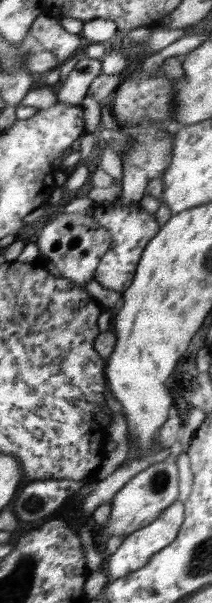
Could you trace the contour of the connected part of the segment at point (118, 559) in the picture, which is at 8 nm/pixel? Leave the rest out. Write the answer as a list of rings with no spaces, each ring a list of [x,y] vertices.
[[[178,499],[170,507],[166,507],[156,519],[152,520],[152,523],[128,534],[118,549],[113,554],[110,554],[110,558],[108,559],[107,577],[110,581],[120,579],[120,577],[124,577],[132,573],[132,571],[144,567],[152,555],[156,555],[158,551],[164,549],[164,547],[172,543],[173,539],[176,539],[183,521],[184,502],[182,503]]]

